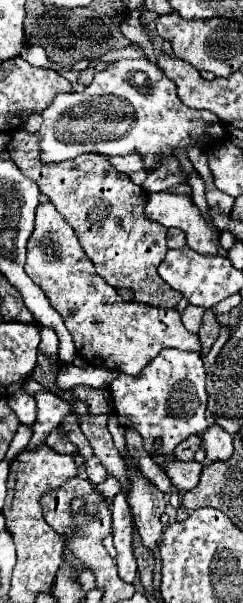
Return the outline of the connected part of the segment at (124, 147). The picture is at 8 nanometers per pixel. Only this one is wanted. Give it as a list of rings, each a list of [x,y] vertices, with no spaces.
[[[124,58],[118,62],[110,62],[106,70],[96,72],[90,86],[86,86],[80,94],[62,94],[52,100],[50,106],[44,108],[44,122],[36,132],[40,138],[40,160],[44,164],[72,160],[80,154],[98,152],[108,156],[120,156],[128,152],[138,152],[144,156],[146,168],[152,168],[156,156],[170,156],[176,146],[216,146],[226,138],[226,126],[210,112],[192,110],[184,106],[176,96],[176,84],[166,78],[166,74],[146,58]]]

